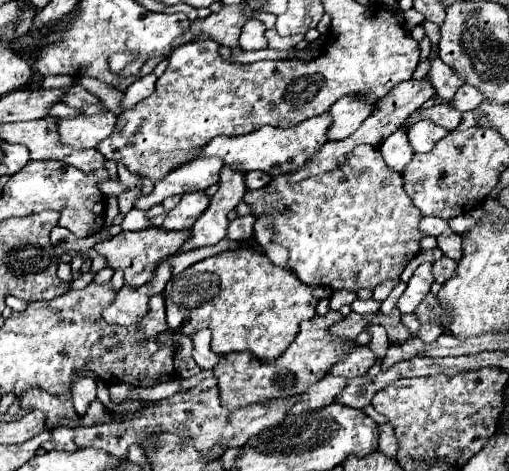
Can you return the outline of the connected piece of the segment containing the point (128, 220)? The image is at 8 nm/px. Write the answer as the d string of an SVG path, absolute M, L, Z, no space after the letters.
M137 208L127 212L123 222L121 222L123 230L143 230L143 228L149 228L149 226L153 226L151 218L147 216L145 210L137 210Z

